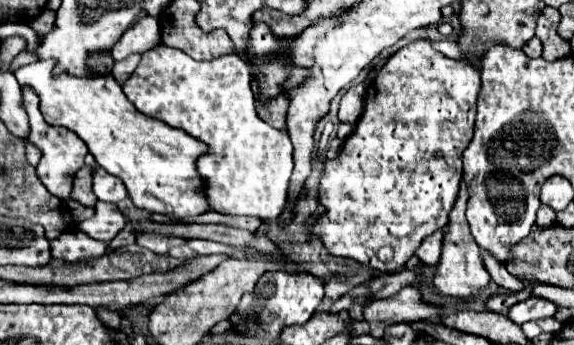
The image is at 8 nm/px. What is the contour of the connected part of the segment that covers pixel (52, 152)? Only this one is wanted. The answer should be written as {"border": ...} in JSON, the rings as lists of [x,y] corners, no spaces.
{"border":[[[24,88],[22,94],[24,94],[26,112],[30,116],[30,140],[32,140],[32,144],[36,148],[42,150],[42,160],[40,160],[40,164],[36,168],[36,172],[40,176],[40,182],[48,188],[50,194],[54,194],[58,198],[70,198],[74,172],[84,166],[84,156],[88,154],[88,148],[74,132],[70,132],[66,128],[56,128],[56,126],[50,126],[50,124],[44,122],[42,114],[38,110],[38,96],[32,90]]]}

